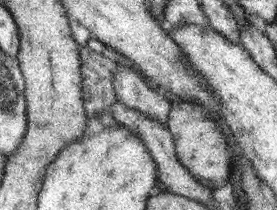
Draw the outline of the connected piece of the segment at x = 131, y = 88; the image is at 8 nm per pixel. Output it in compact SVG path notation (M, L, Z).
M121 62L121 70L115 74L118 99L132 109L144 112L149 118L168 125L175 100L160 89L153 90L148 80L139 73Z

